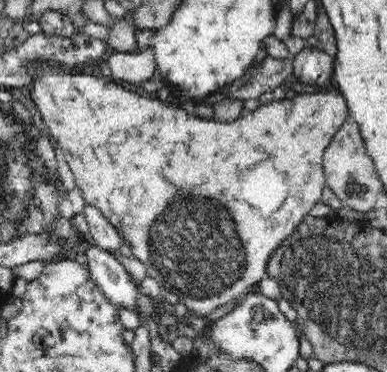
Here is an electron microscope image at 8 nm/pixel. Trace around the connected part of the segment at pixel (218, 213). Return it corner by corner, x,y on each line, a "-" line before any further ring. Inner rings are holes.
38,61
33,66
32,90
29,91
27,99
34,102
44,124
50,130
51,137
62,149
86,204
102,212
102,216
118,229
118,235
123,239
123,243
130,246
135,258
144,264
146,276
155,278
163,290
163,295
170,297
181,311
194,312
206,317
222,305
248,294
252,285
258,284
262,277
267,276
266,266
273,252
290,237
290,234
294,234
294,230
297,230
297,226
304,221
310,209
321,200
323,188
327,185
323,171
324,151
331,144
339,128
350,118
346,99
340,91
330,89
314,91
314,94
297,94
292,99
274,99
267,106
260,106
252,112
245,111
235,122
220,123
197,117
183,108
167,106
161,100
140,96
131,87
100,75
71,74
69,71
58,63
54,65
50,61
47,63

